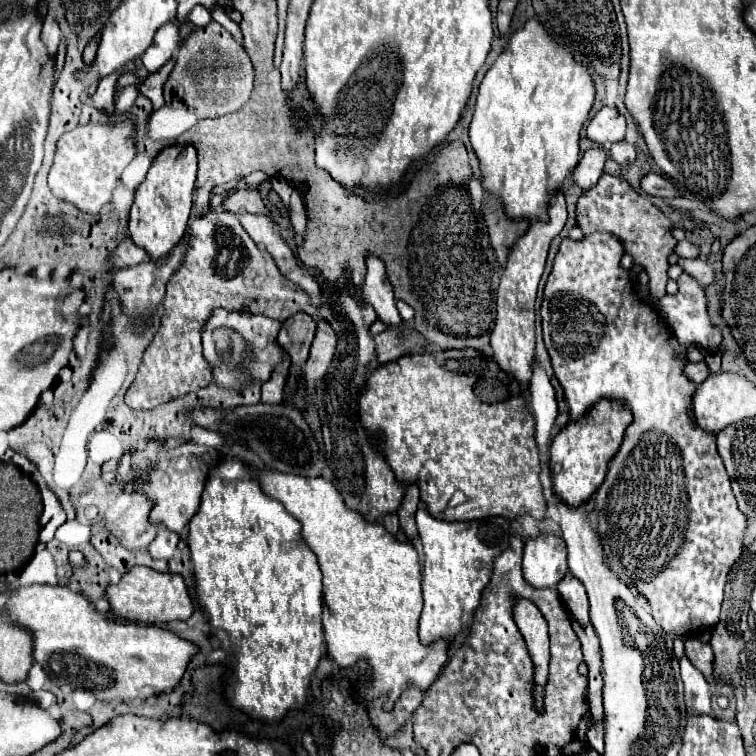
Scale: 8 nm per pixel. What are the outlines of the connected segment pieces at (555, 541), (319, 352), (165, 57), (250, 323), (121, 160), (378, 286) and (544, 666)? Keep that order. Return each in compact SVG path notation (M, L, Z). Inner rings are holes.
M542 534L524 546L524 580L534 588L554 588L568 572L566 544L562 538Z
M318 320L318 328L316 328L316 336L310 348L310 358L304 366L304 388L306 394L314 394L318 380L324 378L324 374L328 372L334 352L336 352L336 332L332 330L332 324L328 324L326 320Z
M178 20L162 26L154 36L154 44L148 48L148 52L144 52L142 62L148 74L156 74L172 58L172 52L176 48L178 48Z
M248 308L244 310L212 310L208 322L202 330L202 344L204 344L204 358L208 362L208 354L218 354L220 360L228 368L240 368L240 374L250 382L268 382L274 368L282 362L282 346L276 342L280 322L252 314Z
M124 120L116 126L86 124L66 132L58 140L54 164L48 174L48 186L58 200L76 206L84 214L100 214L100 210L112 202L114 188L122 170L134 158L132 144L132 120Z
M368 256L366 264L368 272L366 272L366 282L362 286L362 304L372 306L378 314L378 320L382 320L388 328L400 328L404 320L398 314L392 286L386 278L382 260L378 260L376 256Z
M518 600L514 606L514 620L528 644L528 652L532 654L534 666L536 666L536 692L534 692L534 706L542 708L542 686L548 676L548 624L542 616L542 612L528 600Z

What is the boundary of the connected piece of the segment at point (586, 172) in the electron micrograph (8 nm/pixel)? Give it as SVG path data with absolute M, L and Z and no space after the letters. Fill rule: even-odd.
M586 150L584 156L580 158L580 162L576 164L574 172L572 172L572 180L576 186L580 186L582 190L592 188L600 176L602 176L602 168L606 162L606 152L604 150Z

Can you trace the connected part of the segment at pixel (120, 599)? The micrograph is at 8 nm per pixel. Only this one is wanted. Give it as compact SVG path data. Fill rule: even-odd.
M134 566L120 578L118 584L110 584L106 588L106 598L114 618L134 624L166 624L172 620L188 620L194 610L182 576L162 574L144 566Z

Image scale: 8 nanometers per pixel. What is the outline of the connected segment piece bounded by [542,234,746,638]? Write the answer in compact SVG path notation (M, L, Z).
M590 234L582 240L572 240L572 238L564 238L560 244L560 250L554 258L552 264L552 272L548 276L546 282L546 290L544 290L544 300L542 300L542 328L544 328L544 344L546 350L550 354L552 360L552 368L554 368L554 376L560 382L562 390L564 390L564 402L568 406L568 414L570 420L580 420L584 418L584 412L588 412L596 402L608 398L608 400L618 400L624 402L634 420L630 422L630 426L624 432L624 440L620 450L616 452L616 456L610 460L608 466L608 474L606 480L600 484L600 488L594 494L594 510L596 510L596 534L600 538L602 548L624 548L624 554L612 554L610 556L610 568L616 572L616 576L624 582L630 582L630 586L634 586L652 606L652 616L658 622L658 626L666 632L666 634L674 634L674 636L700 636L704 630L714 628L720 622L720 608L722 608L722 598L724 598L724 586L728 580L728 572L732 570L730 566L740 558L740 552L744 550L744 530L746 530L746 516L738 510L736 506L736 498L730 490L730 478L726 474L726 468L722 464L722 458L716 450L716 436L704 432L702 428L698 428L692 418L688 416L688 406L692 400L692 392L696 390L696 384L692 384L684 372L680 362L674 358L674 344L680 346L676 340L670 340L666 330L664 330L664 322L662 316L654 312L654 308L646 302L642 302L640 298L636 298L628 272L620 268L620 258L622 258L622 244L620 240L616 240L616 236L610 234Z

